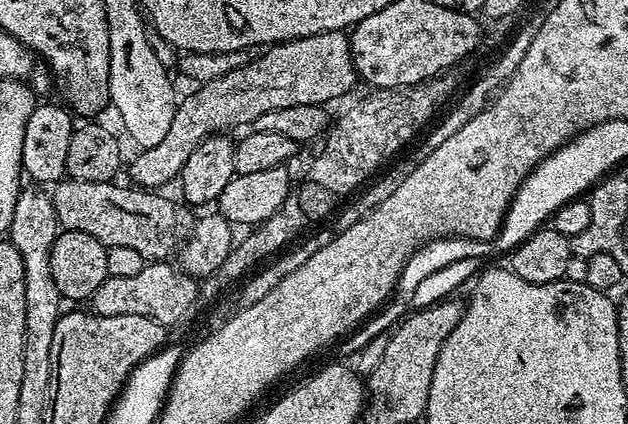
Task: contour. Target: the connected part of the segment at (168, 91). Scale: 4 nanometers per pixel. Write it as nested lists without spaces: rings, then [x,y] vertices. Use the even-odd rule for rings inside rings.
[[[108,16],[108,43],[110,105],[118,112],[127,135],[138,144],[139,150],[156,147],[156,143],[161,143],[164,135],[168,135],[177,109],[178,94],[170,82],[170,73],[156,57],[151,38],[146,38],[146,25],[138,17]]]

